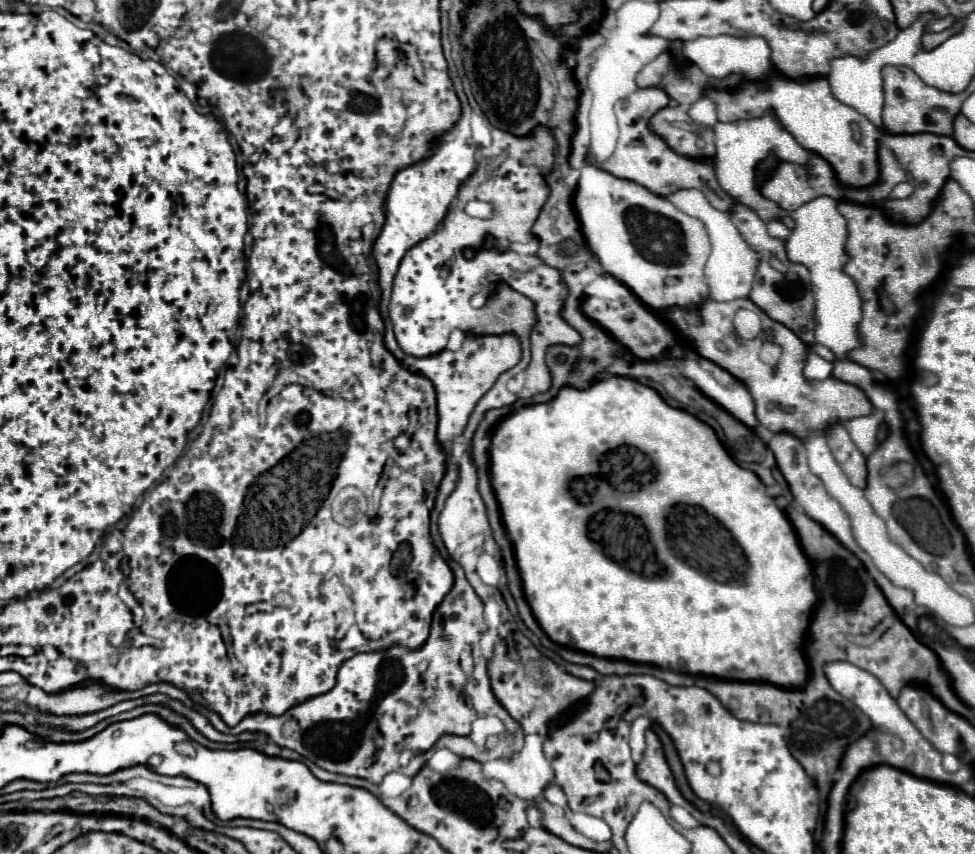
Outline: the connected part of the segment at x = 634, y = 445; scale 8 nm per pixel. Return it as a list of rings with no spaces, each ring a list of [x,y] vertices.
[[[611,375],[593,381],[587,389],[565,385],[555,399],[547,403],[525,405],[517,413],[503,417],[491,433],[489,463],[491,485],[499,501],[507,537],[513,543],[525,599],[529,601],[535,619],[551,641],[569,649],[593,653],[597,657],[651,663],[679,673],[711,675],[731,681],[773,681],[773,685],[805,685],[805,657],[801,653],[801,647],[809,627],[811,609],[817,605],[809,561],[805,561],[805,553],[801,553],[801,543],[793,533],[793,525],[777,507],[777,503],[765,493],[765,485],[753,471],[739,467],[727,455],[709,425],[687,411],[669,407],[655,389],[631,377]]]

